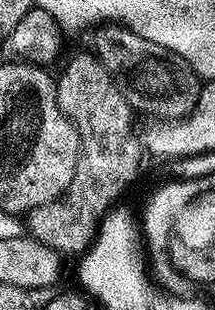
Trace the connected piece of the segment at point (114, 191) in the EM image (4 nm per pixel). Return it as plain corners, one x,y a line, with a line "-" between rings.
87,52
74,54
55,78
56,101
80,136
76,174
62,196
31,210
26,217
27,232
60,255
80,255
88,249
104,214
121,200
124,188
140,173
142,145
137,134
132,134
134,110
95,52

